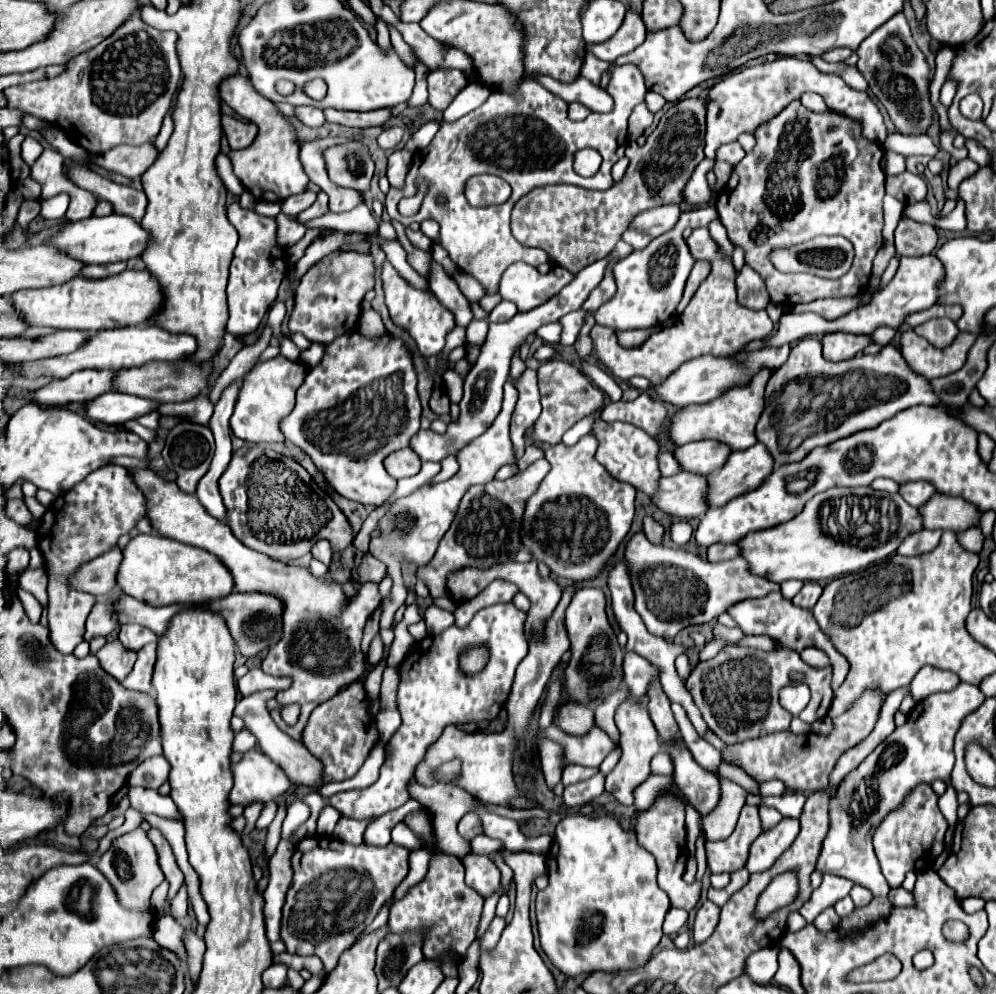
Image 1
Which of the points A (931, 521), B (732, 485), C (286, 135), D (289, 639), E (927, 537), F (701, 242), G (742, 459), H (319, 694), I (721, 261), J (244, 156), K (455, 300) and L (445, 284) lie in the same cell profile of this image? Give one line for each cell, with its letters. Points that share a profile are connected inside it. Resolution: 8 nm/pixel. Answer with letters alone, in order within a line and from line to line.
A
B G
C J
D H
E
F I
K L

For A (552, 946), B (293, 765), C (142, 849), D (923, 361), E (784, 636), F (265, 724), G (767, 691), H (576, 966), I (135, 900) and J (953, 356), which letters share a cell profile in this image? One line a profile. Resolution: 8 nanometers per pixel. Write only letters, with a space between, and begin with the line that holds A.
A H
B F
C I
D J
E
G

